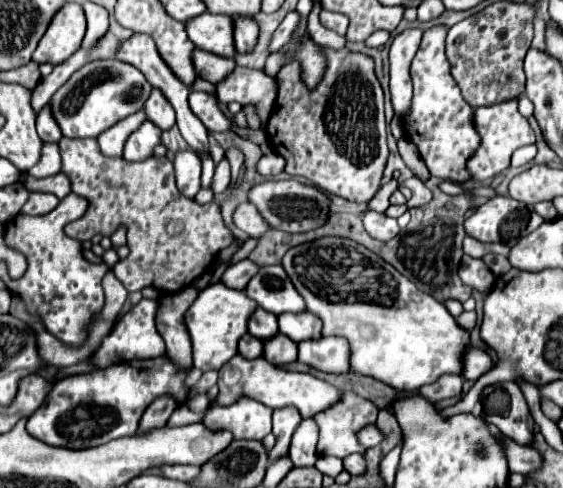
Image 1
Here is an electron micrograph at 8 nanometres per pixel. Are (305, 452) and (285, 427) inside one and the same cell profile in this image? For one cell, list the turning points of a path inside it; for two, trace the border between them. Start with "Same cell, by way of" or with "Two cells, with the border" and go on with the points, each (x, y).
Two cells, with the border (288, 457), (291, 439), (293, 438), (293, 435), (295, 434), (297, 427), (300, 427), (301, 421), (303, 421), (303, 419)

